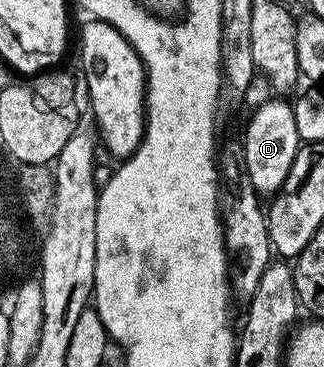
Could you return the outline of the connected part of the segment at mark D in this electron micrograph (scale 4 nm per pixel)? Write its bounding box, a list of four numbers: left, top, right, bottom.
[242,100,302,196]

